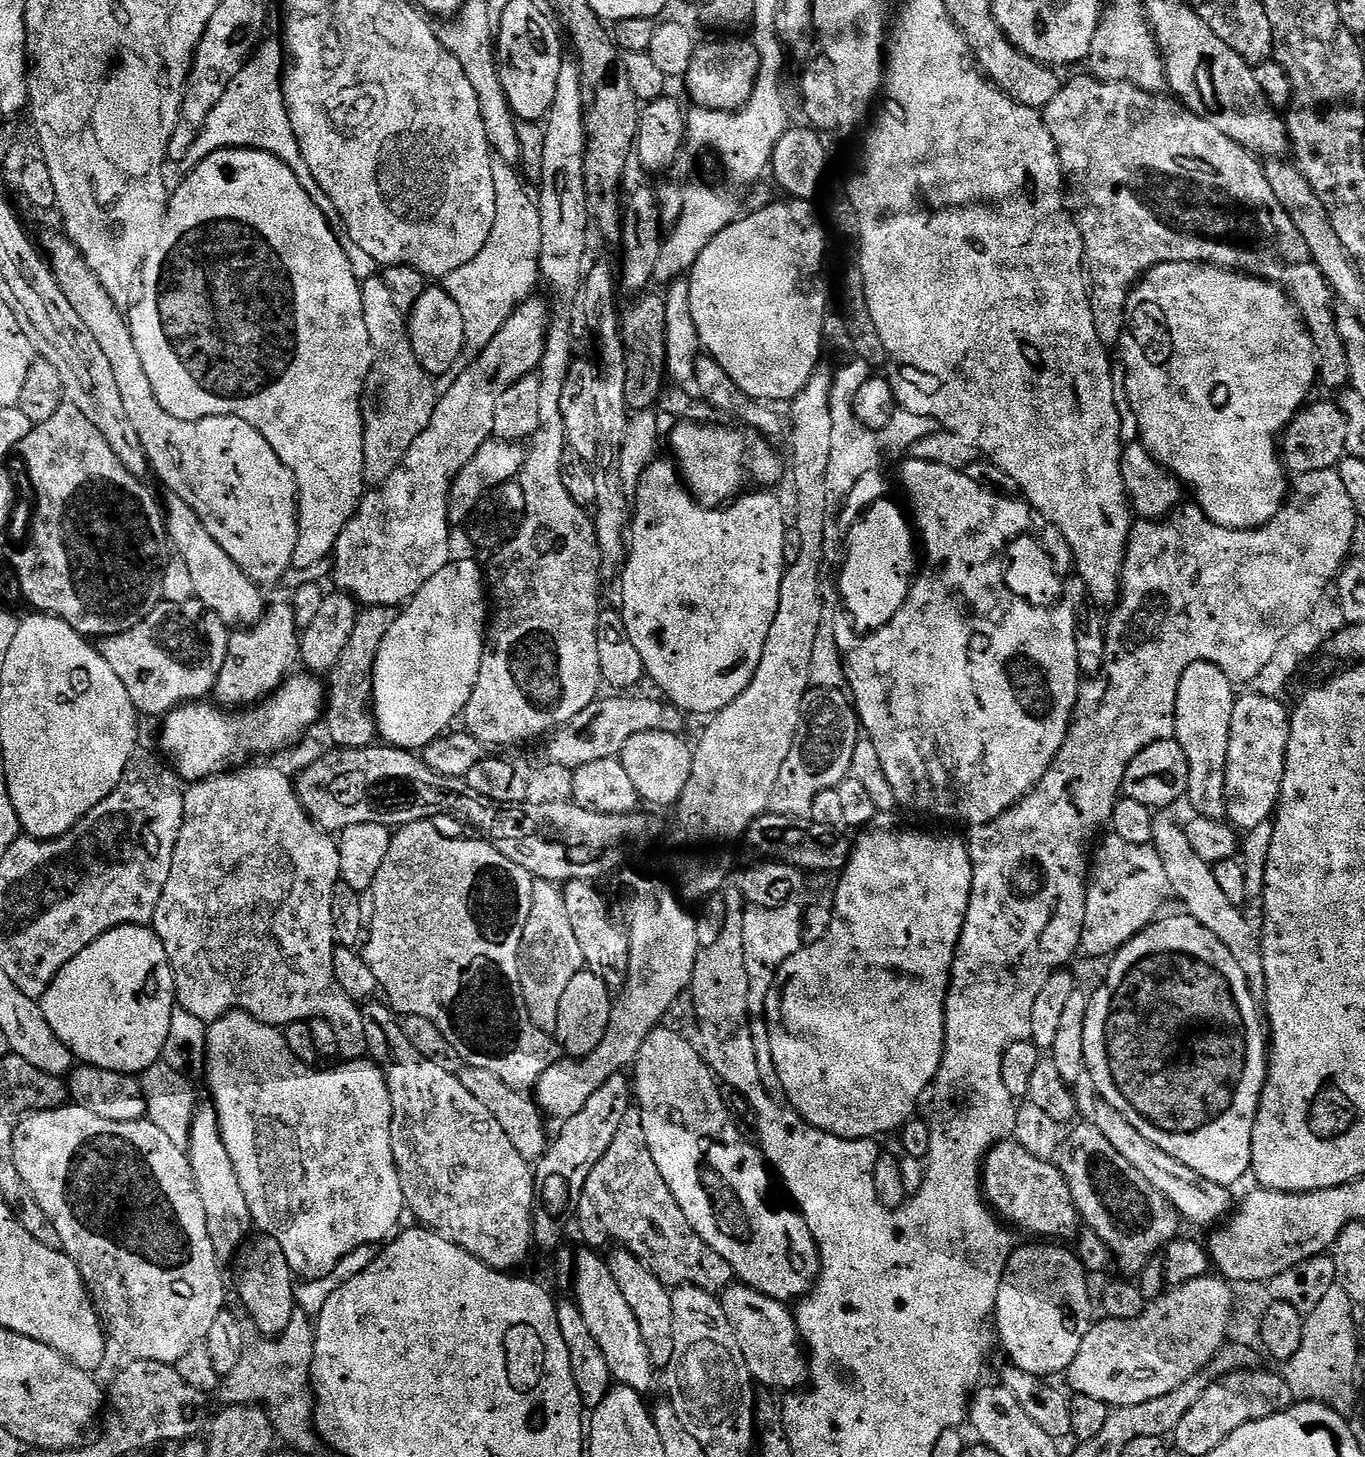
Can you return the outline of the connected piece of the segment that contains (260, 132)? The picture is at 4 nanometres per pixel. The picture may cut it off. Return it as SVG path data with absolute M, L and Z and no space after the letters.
M279 39L267 40L249 56L242 70L230 82L230 86L226 86L222 102L218 102L218 106L210 110L210 118L206 118L206 126L198 134L194 146L190 146L190 150L183 153L185 169L197 168L203 160L210 158L210 154L218 150L253 148L276 156L283 164L290 166L294 175L301 178L308 176L308 167L302 158L298 138L294 138L294 130L290 126L290 118L284 105L282 77L286 48Z

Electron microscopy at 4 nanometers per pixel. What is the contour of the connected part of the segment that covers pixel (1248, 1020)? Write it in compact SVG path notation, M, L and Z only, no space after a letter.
M1179 914L1180 916L1168 916L1157 919L1139 932L1130 942L1123 944L1111 957L1112 965L1108 968L1108 973L1104 976L1104 981L1100 984L1100 989L1095 993L1091 993L1089 999L1088 1018L1085 1021L1085 1062L1087 1064L1087 1075L1092 1075L1092 1080L1096 1083L1096 1088L1100 1091L1099 1099L1108 1103L1120 1112L1124 1112L1129 1120L1139 1126L1141 1134L1147 1136L1154 1146L1158 1146L1159 1150L1164 1150L1166 1154L1170 1154L1172 1158L1176 1158L1178 1162L1185 1163L1192 1170L1196 1170L1202 1177L1209 1179L1210 1182L1223 1184L1227 1186L1234 1185L1235 1180L1240 1180L1245 1175L1249 1175L1252 1166L1252 1135L1254 1134L1254 1122L1258 1114L1258 1106L1260 1105L1260 1095L1264 1089L1264 1079L1268 1077L1268 1061L1270 1059L1270 1048L1266 1043L1266 1024L1262 1019L1262 1008L1256 1005L1254 989L1249 984L1246 974L1242 974L1242 966L1238 966L1238 962L1234 962L1234 954L1230 954L1230 950L1226 950L1226 946L1214 936L1210 934L1210 930L1206 930L1206 926L1202 926L1194 917L1187 914Z

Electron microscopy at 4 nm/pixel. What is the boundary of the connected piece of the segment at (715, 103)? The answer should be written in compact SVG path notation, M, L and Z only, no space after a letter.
M747 39L716 40L713 44L701 43L697 47L682 84L688 87L688 96L695 107L711 112L736 112L750 98L759 73L760 55L752 42Z

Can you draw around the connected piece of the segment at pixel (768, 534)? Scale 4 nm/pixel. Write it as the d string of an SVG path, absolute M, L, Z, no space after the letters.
M657 458L649 464L634 488L634 515L630 529L630 547L622 575L618 580L620 600L624 603L624 608L622 607L624 625L630 634L630 642L634 642L638 654L642 654L647 679L649 681L652 679L665 692L663 695L677 708L682 709L685 714L697 712L698 715L705 716L705 718L711 717L730 706L747 690L759 668L759 663L762 662L767 636L770 634L771 624L778 614L779 595L782 594L783 578L786 571L784 563L784 533L786 531L784 508L780 505L779 498L775 496L775 491L752 491L756 492L750 493L749 496L741 494L727 506L706 508L703 504L697 504L696 497L682 483L682 477L675 463L671 459L663 460L663 458Z

